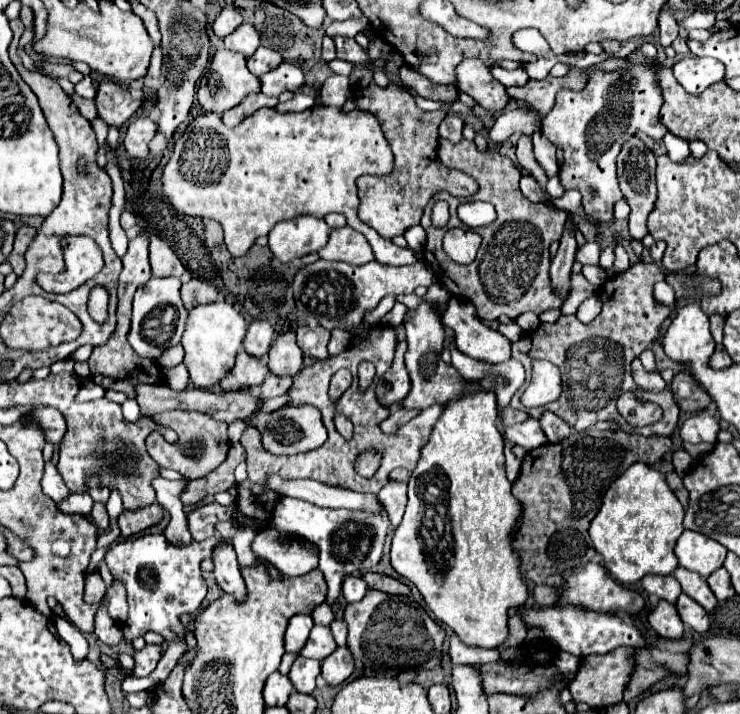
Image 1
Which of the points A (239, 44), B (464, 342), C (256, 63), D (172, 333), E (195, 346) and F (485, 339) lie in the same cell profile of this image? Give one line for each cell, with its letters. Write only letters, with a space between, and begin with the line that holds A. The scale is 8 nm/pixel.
A
B F
C
D
E

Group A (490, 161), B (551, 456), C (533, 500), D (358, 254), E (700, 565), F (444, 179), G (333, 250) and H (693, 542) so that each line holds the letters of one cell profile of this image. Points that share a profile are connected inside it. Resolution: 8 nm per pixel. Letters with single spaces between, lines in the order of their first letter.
A
B C
D G
E H
F

